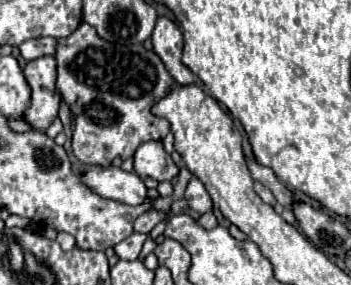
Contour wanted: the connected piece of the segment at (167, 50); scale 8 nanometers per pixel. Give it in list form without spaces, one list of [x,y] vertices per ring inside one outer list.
[[[160,16],[152,32],[152,44],[154,44],[154,52],[160,56],[160,60],[164,62],[166,70],[176,80],[176,84],[188,86],[194,82],[194,74],[180,60],[184,42],[182,42],[182,32],[176,22]]]

